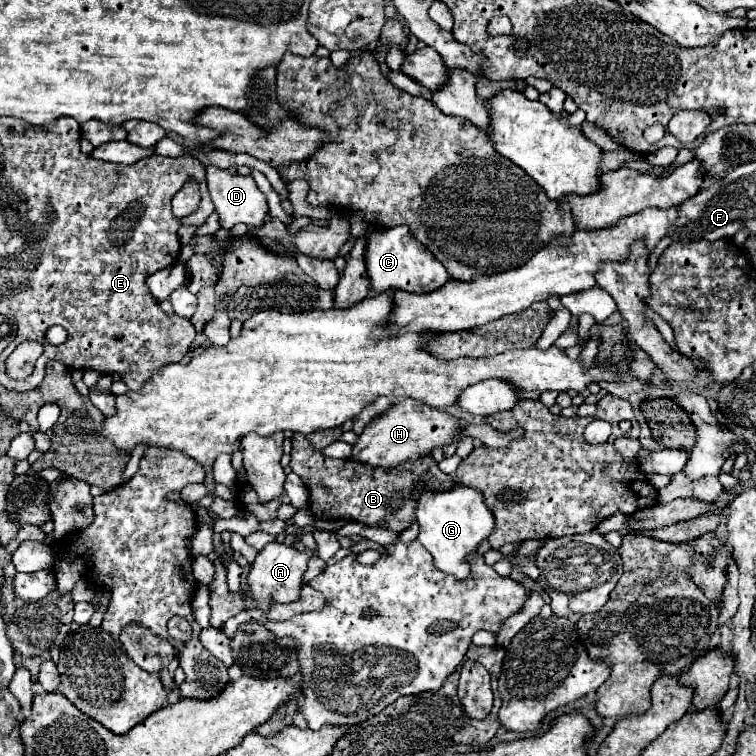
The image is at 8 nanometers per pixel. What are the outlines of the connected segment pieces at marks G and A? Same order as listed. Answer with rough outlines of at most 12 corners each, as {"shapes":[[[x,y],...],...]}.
{"shapes":[[[423,488],[415,518],[435,566],[463,580],[493,532],[481,490]],[[267,544],[247,576],[255,604],[297,600],[315,550]]]}

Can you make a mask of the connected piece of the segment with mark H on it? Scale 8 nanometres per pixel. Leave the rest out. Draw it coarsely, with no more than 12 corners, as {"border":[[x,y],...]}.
{"border":[[413,398],[357,436],[351,458],[399,466],[459,440],[459,420]]}

